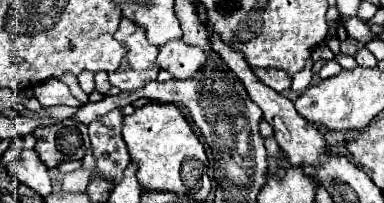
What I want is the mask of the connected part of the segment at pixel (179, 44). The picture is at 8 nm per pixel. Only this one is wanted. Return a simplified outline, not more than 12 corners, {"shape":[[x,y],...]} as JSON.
{"shape":[[168,41],[158,65],[174,79],[192,79],[206,53]]}

